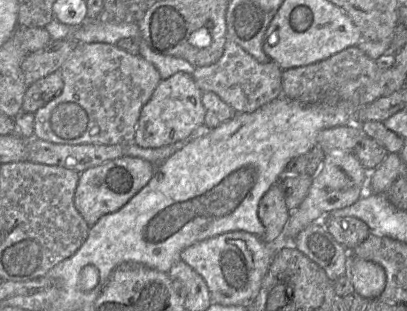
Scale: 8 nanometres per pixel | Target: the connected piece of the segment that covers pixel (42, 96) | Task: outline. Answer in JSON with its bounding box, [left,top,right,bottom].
[22,70,63,113]

